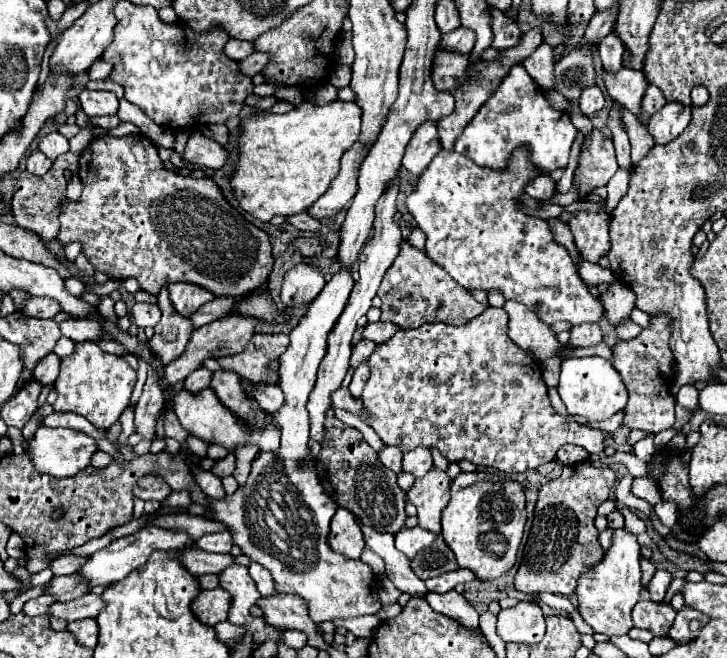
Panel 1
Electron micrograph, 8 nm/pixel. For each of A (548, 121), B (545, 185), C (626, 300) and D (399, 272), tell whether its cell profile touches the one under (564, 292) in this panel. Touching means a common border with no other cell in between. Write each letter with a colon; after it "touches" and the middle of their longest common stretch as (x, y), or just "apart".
A: touches (506, 162)
B: touches (533, 180)
C: touches (602, 305)
D: touches (446, 271)

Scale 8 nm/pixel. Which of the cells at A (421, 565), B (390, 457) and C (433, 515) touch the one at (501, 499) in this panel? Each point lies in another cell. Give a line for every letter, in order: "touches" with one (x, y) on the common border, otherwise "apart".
A: touches (450, 549)
B: apart
C: touches (444, 507)

